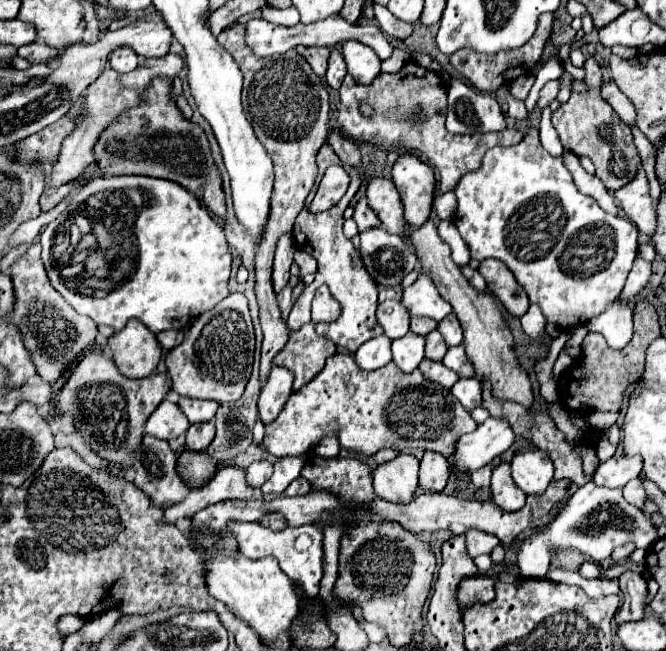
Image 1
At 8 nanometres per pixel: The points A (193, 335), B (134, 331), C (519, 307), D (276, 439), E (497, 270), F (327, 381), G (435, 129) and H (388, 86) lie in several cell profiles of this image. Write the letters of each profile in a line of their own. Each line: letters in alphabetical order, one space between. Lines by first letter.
A
B
C E
D F
G H

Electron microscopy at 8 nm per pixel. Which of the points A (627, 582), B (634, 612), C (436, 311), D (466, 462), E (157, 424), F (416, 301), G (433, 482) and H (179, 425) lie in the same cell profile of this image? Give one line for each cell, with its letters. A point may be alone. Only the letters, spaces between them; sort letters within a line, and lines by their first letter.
A B
C F
D
E H
G

